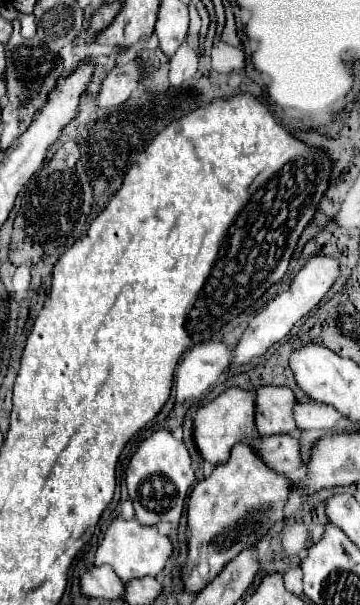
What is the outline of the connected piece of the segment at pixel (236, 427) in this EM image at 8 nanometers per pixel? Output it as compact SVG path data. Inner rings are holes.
M231 387L223 391L219 397L215 397L211 403L205 403L203 407L199 407L193 419L193 437L205 461L213 465L227 461L233 445L237 445L243 439L259 437L255 429L255 393L245 391L241 387Z

